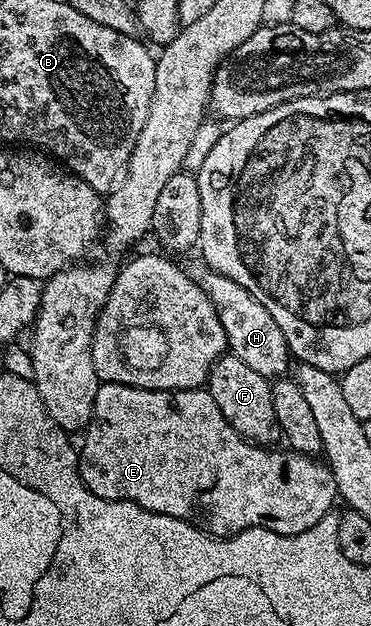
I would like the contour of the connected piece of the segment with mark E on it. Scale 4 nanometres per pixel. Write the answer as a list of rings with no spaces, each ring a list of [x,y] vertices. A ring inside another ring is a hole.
[[[102,382],[96,392],[90,422],[81,438],[78,471],[96,497],[179,518],[215,538],[228,538],[248,528],[299,534],[331,513],[335,509],[334,502],[339,501],[336,480],[325,461],[297,454],[289,448],[274,450],[278,448],[267,448],[242,438],[240,432],[224,420],[224,412],[216,408],[216,400],[212,400],[206,388],[145,390],[139,386]]]

